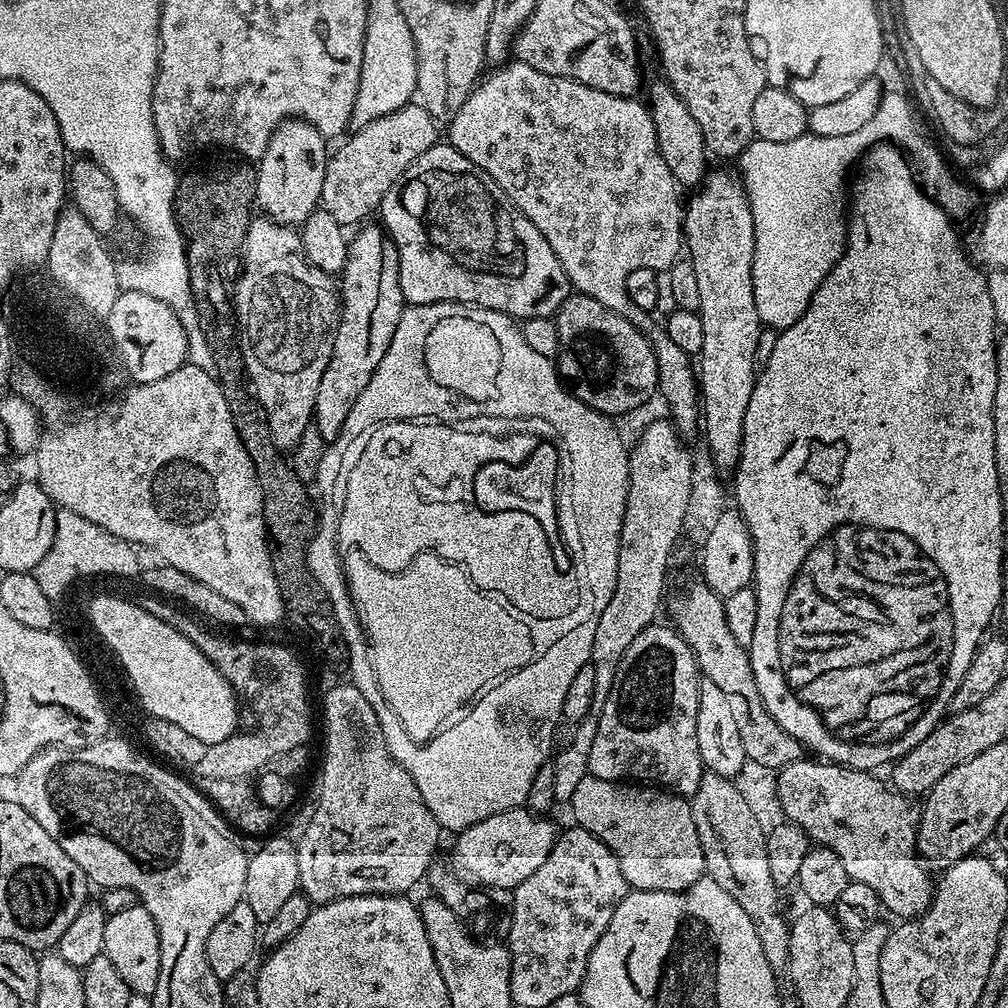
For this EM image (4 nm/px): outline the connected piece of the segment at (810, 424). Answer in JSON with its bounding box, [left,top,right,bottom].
[734,146,1006,770]

